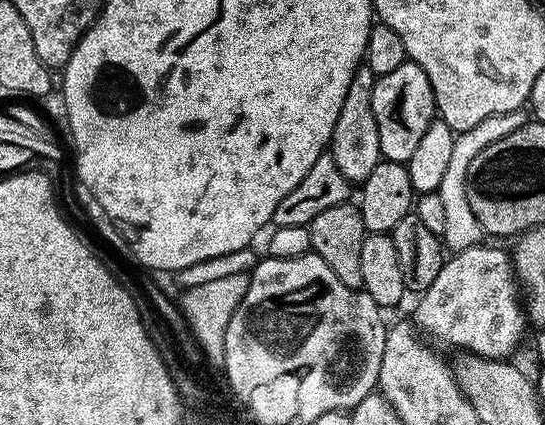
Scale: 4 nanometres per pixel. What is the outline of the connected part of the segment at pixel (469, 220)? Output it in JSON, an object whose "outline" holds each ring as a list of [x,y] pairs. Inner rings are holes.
{"outline":[[[518,110],[495,115],[494,117],[486,117],[486,121],[474,125],[474,129],[466,129],[457,134],[448,169],[446,169],[446,174],[442,176],[442,185],[438,194],[442,197],[442,206],[445,213],[451,217],[450,236],[452,235],[454,242],[461,242],[460,244],[463,244],[464,247],[483,244],[486,239],[482,225],[478,225],[478,217],[474,217],[474,209],[470,209],[470,200],[467,199],[466,189],[464,188],[466,173],[470,169],[470,161],[474,161],[474,157],[478,157],[478,153],[482,153],[482,149],[486,149],[486,145],[494,145],[494,141],[514,133],[514,129],[521,127],[526,122],[526,115],[524,114],[523,110]],[[460,215],[464,215],[464,219]]]}

